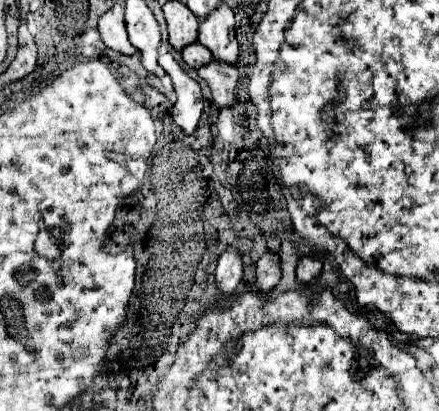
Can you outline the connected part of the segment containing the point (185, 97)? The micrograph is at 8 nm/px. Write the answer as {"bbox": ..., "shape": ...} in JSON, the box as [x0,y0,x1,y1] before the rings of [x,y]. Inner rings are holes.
{"bbox":[159,53,203,135],"shape":[[[171,53],[161,55],[159,65],[173,79],[173,87],[175,87],[175,93],[177,93],[177,103],[173,105],[171,117],[173,117],[175,125],[179,125],[183,129],[183,133],[191,135],[197,129],[197,123],[199,123],[201,113],[203,113],[203,97],[201,97],[199,83],[193,81],[179,67],[179,63],[173,59]]]}

